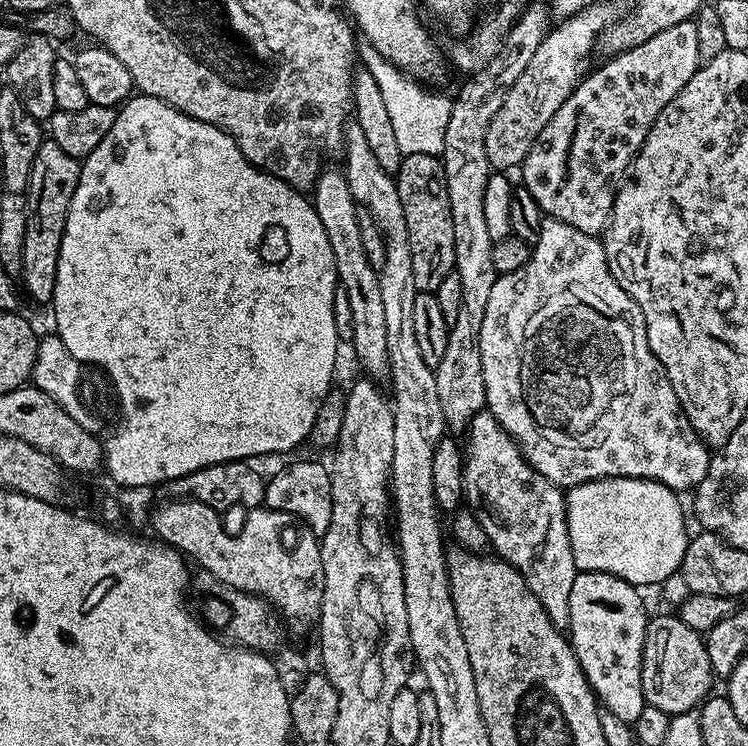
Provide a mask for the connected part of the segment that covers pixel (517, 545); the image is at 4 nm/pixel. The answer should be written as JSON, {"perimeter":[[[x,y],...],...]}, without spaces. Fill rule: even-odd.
{"perimeter":[[[487,410],[477,412],[468,423],[466,436],[468,436],[468,444],[466,443],[466,463],[464,466],[464,495],[467,503],[470,505],[472,511],[476,513],[482,530],[486,530],[489,545],[493,549],[496,547],[500,551],[497,553],[520,571],[522,578],[526,582],[526,586],[540,599],[542,606],[546,610],[546,614],[554,622],[554,626],[561,630],[567,629],[570,622],[570,590],[574,586],[574,578],[578,569],[574,562],[574,550],[570,550],[570,534],[568,533],[566,506],[564,505],[565,493],[562,491],[560,485],[551,484],[542,474],[538,474],[538,470],[532,468],[530,462],[524,456],[524,451],[516,444],[515,438],[496,421],[491,412]]]}

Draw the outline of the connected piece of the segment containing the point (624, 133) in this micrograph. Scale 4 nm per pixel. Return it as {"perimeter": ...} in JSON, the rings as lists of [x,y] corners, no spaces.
{"perimeter":[[[692,20],[678,22],[678,26],[669,26],[654,34],[650,42],[642,42],[642,46],[634,46],[634,50],[626,50],[605,59],[603,63],[601,68],[593,67],[570,94],[570,98],[558,106],[558,114],[546,122],[542,134],[538,134],[534,146],[530,146],[530,154],[526,154],[522,165],[522,186],[530,190],[541,213],[594,237],[599,237],[607,229],[616,201],[618,181],[631,169],[658,114],[662,114],[664,107],[676,97],[682,86],[686,86],[686,82],[690,82],[700,67],[698,30]]]}

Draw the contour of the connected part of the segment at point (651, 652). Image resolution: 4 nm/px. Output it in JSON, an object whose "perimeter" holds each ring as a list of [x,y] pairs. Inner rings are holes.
{"perimeter":[[[676,614],[653,615],[649,619],[642,654],[642,694],[649,709],[657,708],[671,718],[699,709],[704,703],[714,683],[710,654],[706,654],[704,641],[701,633],[691,629]]]}

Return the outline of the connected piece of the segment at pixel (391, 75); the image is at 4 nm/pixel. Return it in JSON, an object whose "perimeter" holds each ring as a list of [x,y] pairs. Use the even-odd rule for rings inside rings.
{"perimeter":[[[367,42],[358,48],[358,60],[363,71],[369,72],[374,82],[378,82],[378,91],[382,94],[386,111],[390,113],[390,123],[398,141],[401,157],[410,154],[430,154],[443,157],[446,146],[446,126],[449,125],[453,97],[443,96],[421,81],[412,79],[408,73],[394,67],[389,60],[377,55],[374,46]]]}

